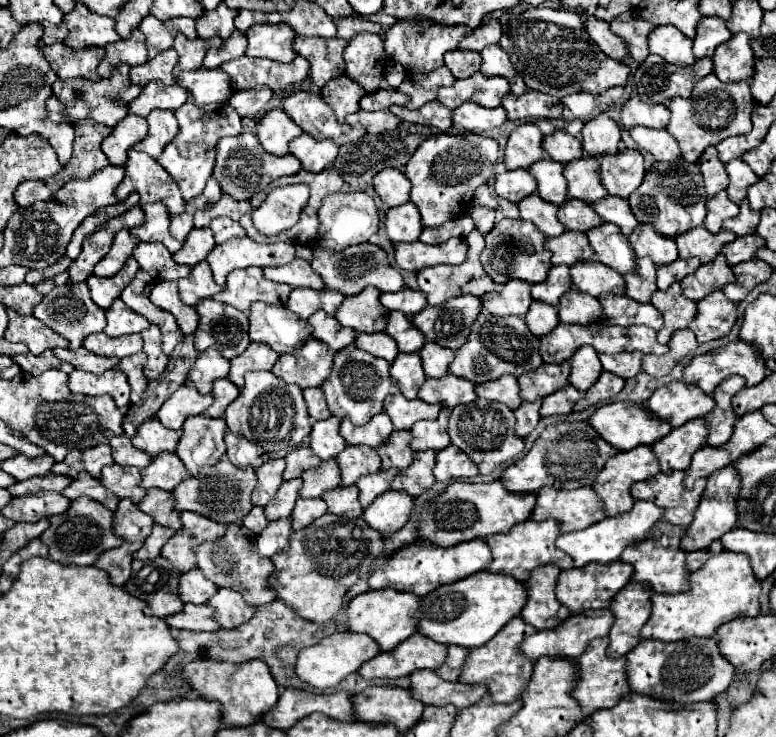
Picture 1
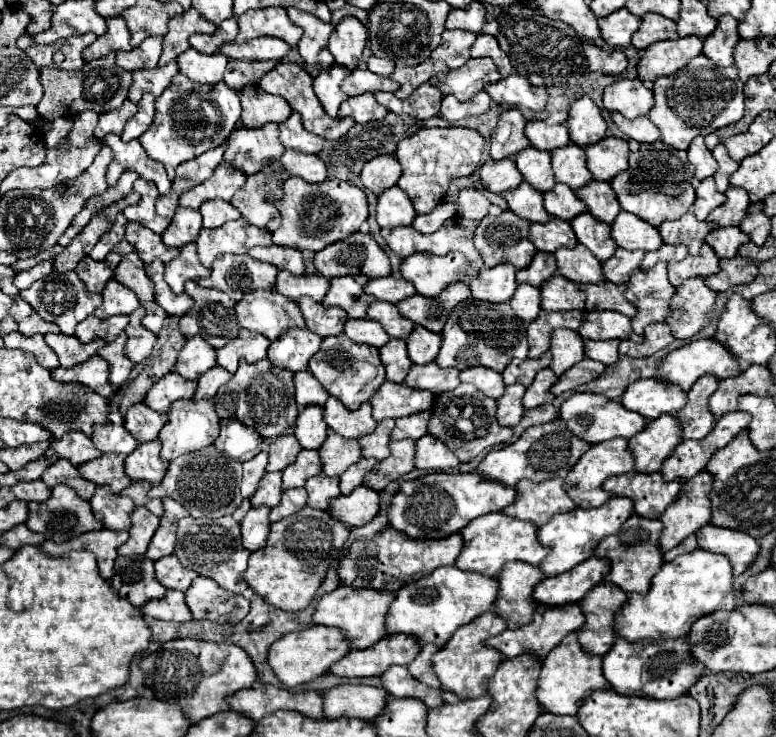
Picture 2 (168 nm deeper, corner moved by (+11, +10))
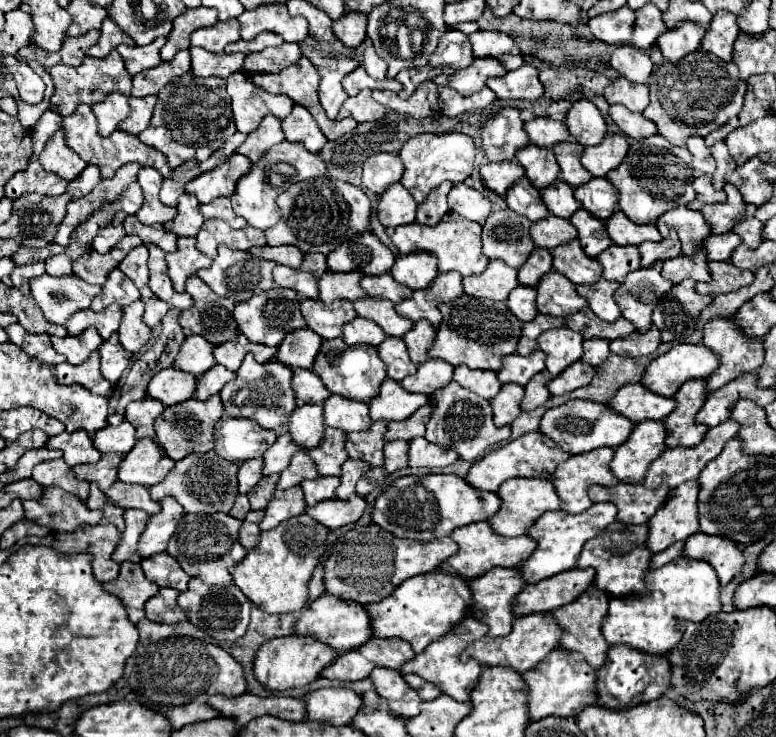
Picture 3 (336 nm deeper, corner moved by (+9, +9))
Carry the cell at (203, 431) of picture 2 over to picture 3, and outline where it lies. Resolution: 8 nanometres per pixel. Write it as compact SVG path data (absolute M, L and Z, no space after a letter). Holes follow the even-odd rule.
M211 396L207 400L197 400L197 398L189 398L185 402L167 406L163 410L163 414L155 420L155 432L157 432L157 442L161 444L161 448L167 452L169 458L173 460L181 460L187 454L203 454L209 452L213 448L213 426L215 422L225 414L221 398L219 396Z

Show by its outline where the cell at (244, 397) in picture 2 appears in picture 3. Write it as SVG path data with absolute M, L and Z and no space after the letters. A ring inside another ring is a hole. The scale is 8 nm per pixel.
M247 354L243 364L237 370L237 378L233 382L229 382L223 390L221 390L221 400L223 400L223 408L229 416L243 416L243 418L255 418L263 428L271 428L277 430L283 422L287 422L289 414L297 408L297 400L291 388L291 368L287 368L281 362L265 362L259 364L253 354Z

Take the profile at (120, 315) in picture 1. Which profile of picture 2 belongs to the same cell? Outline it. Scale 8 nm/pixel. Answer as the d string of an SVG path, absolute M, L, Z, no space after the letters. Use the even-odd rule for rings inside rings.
M115 279L107 281L103 289L103 303L95 311L95 317L107 319L113 315L131 315L139 307L139 299L123 285L119 285Z

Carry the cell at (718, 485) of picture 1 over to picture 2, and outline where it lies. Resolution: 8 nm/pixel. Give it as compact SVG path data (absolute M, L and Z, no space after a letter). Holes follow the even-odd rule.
M701 471L693 479L685 481L677 501L667 507L665 515L661 515L663 523L663 533L659 539L661 551L677 547L683 539L697 533L711 521L711 501L709 501L711 485L713 475L709 471Z

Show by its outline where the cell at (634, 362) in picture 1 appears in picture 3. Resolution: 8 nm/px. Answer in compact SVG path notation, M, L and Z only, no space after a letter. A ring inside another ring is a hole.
M591 338L583 342L583 356L581 362L589 366L599 366L609 356L609 342L603 338Z

